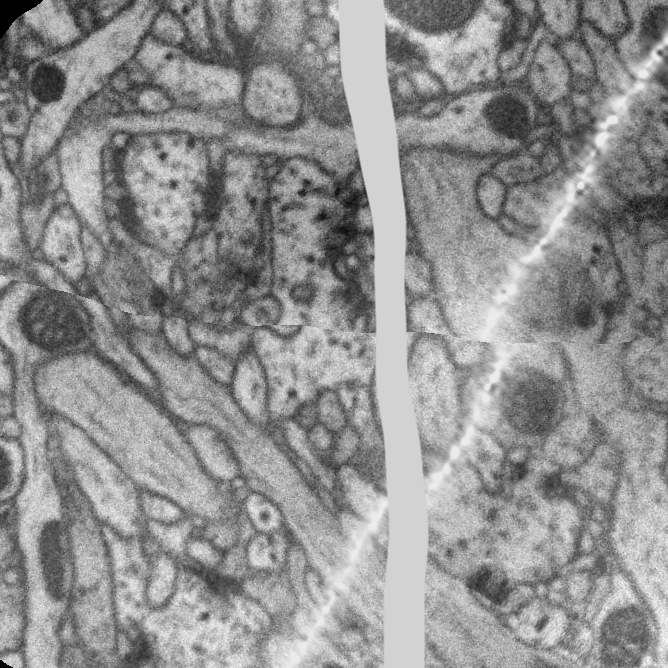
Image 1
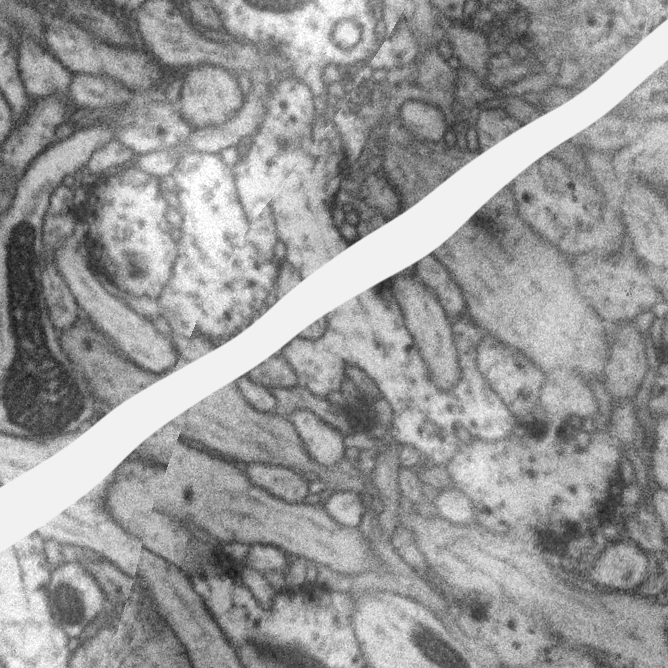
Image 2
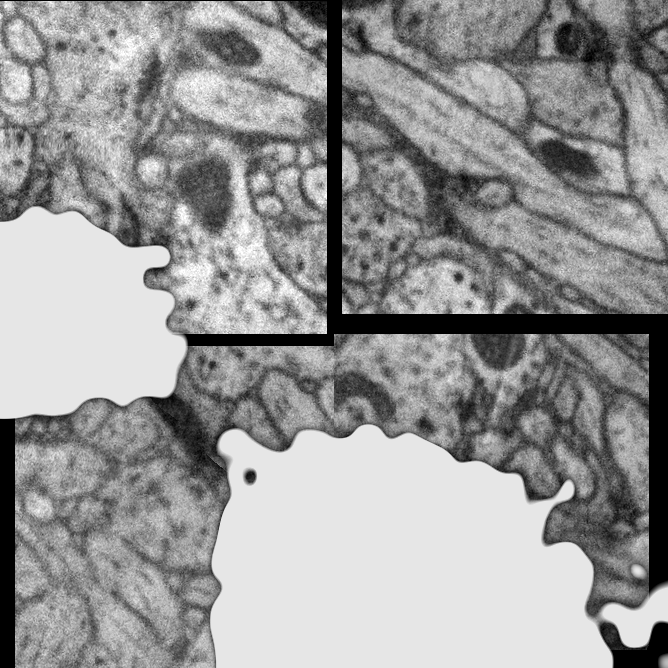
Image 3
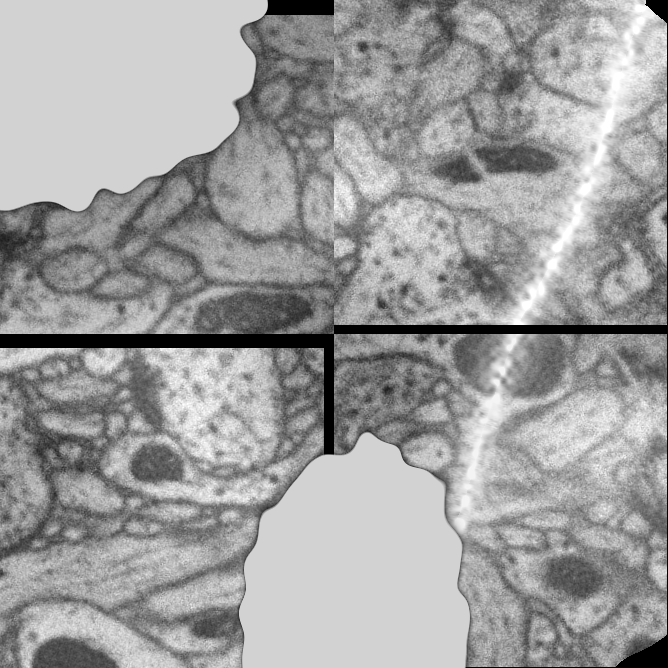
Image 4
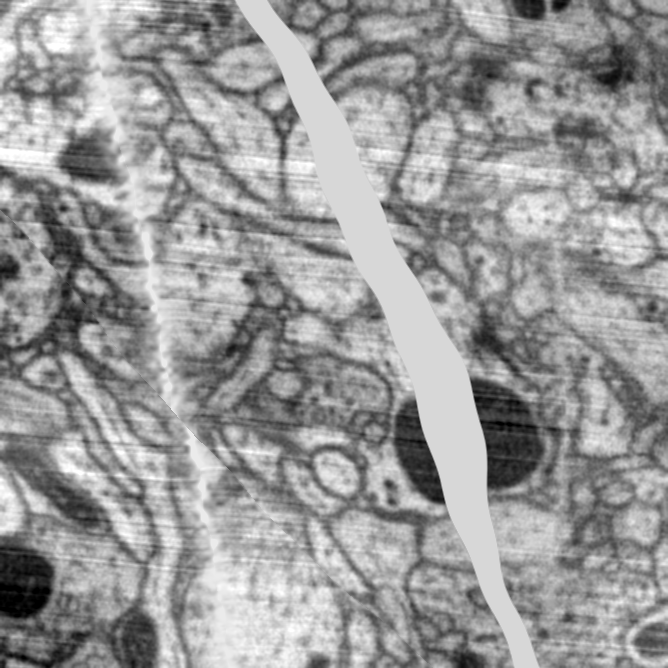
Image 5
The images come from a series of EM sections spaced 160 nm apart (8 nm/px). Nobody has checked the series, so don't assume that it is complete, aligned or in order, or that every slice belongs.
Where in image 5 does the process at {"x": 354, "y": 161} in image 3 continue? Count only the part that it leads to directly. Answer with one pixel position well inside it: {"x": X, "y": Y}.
{"x": 338, "y": 472}

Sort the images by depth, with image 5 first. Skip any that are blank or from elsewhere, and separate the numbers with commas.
5, 4, 3, 2, 1

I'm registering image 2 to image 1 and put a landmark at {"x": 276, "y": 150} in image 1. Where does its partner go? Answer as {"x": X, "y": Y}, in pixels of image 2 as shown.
{"x": 232, "y": 160}

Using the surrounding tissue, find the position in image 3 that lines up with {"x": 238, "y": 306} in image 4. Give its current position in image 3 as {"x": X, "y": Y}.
{"x": 340, "y": 408}

